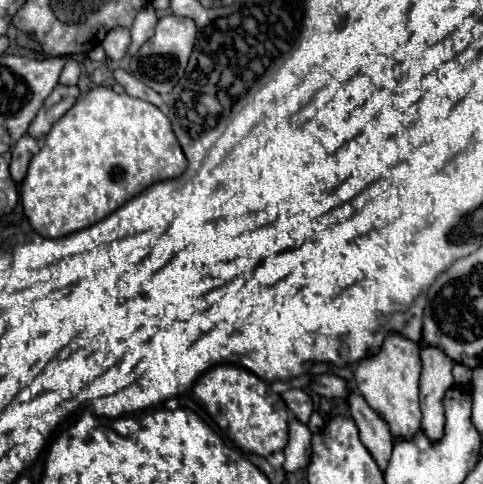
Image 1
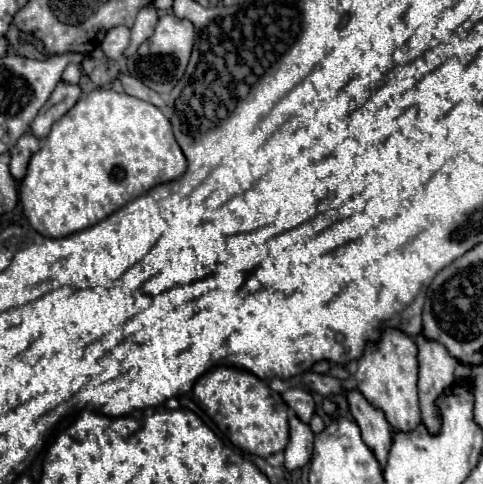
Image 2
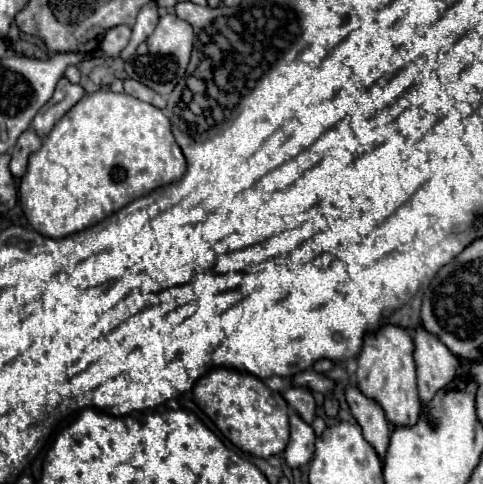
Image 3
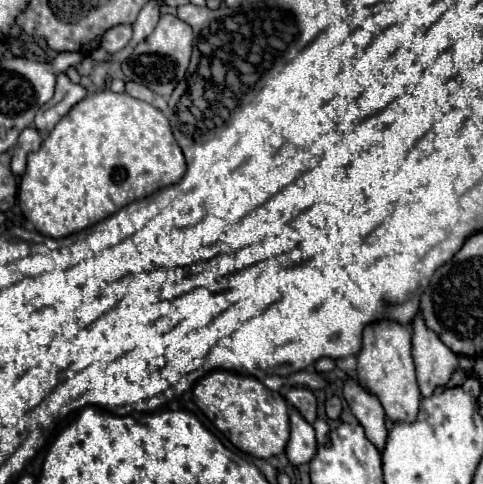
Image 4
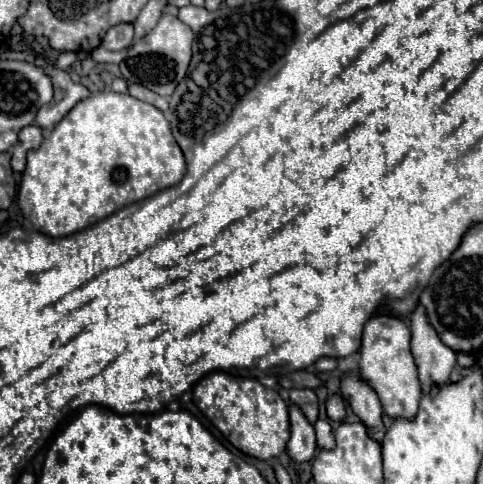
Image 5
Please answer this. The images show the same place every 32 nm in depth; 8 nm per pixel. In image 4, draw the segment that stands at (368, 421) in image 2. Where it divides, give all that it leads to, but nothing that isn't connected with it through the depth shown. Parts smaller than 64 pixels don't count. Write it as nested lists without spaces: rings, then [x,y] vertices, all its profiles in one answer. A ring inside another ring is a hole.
[[[348,380],[344,384],[344,398],[352,410],[352,414],[358,418],[360,426],[364,428],[368,440],[382,452],[386,444],[386,420],[384,420],[384,410],[382,404],[378,402],[376,396],[366,392],[358,382]]]

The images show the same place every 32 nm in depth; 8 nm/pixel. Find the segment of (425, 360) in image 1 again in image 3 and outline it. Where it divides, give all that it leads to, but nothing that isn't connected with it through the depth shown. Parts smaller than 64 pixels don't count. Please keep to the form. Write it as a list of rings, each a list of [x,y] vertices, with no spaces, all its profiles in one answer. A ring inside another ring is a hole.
[[[422,326],[414,334],[414,360],[418,368],[418,392],[422,402],[422,414],[428,414],[428,402],[436,396],[438,390],[448,386],[454,376],[460,360],[436,340],[436,336],[428,334]]]

